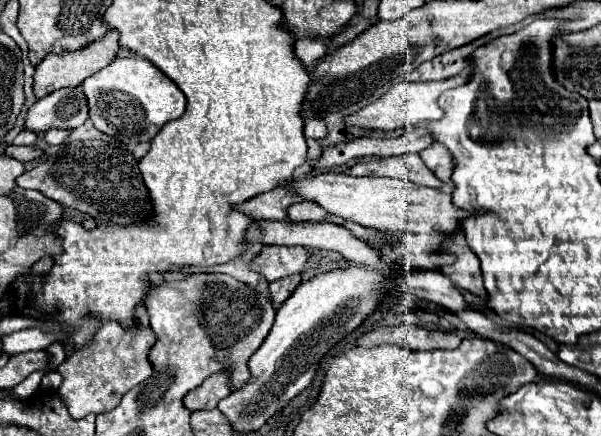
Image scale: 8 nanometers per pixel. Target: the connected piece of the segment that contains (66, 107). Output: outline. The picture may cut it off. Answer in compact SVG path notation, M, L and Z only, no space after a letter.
M81 86L69 90L55 90L37 100L25 118L25 128L33 132L47 132L51 128L73 130L89 118L87 98Z

